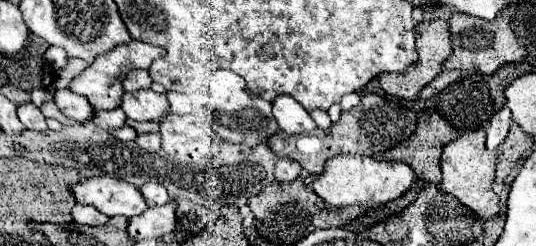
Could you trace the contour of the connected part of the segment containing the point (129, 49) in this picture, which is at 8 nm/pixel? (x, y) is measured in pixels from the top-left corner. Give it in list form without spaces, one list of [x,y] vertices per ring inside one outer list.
[[[130,40],[128,44],[114,46],[110,52],[102,54],[100,58],[96,58],[96,64],[90,64],[78,78],[74,78],[72,84],[70,84],[70,90],[76,92],[76,94],[86,96],[96,110],[118,108],[120,106],[120,98],[124,94],[124,88],[122,88],[124,74],[128,74],[128,70],[133,69],[148,70],[150,64],[160,56],[164,56],[164,48],[162,46],[152,46],[152,44],[146,44],[146,42],[140,42],[140,40]]]

